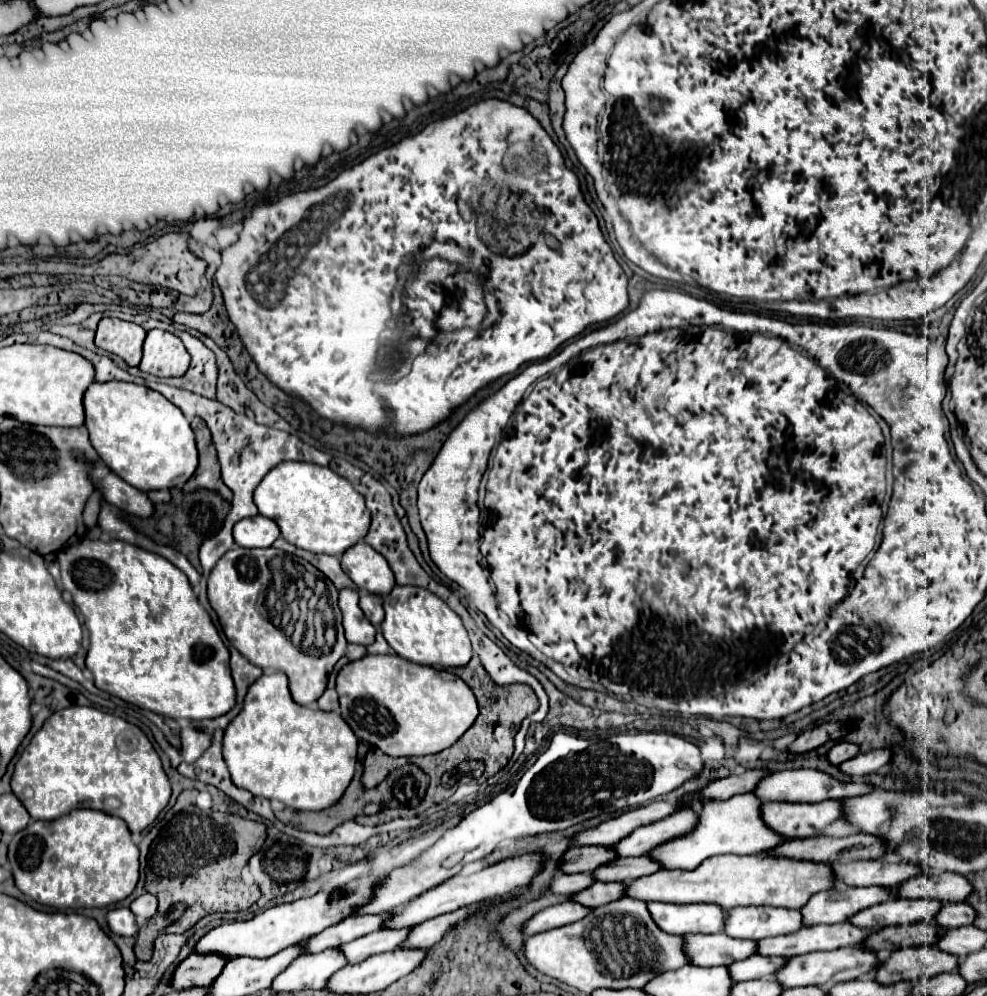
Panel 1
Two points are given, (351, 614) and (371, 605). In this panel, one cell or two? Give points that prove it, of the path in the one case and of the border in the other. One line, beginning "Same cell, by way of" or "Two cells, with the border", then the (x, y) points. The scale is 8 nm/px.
Two cells, with the border (361, 592), (359, 599), (360, 608), (366, 615), (366, 618), (378, 629)

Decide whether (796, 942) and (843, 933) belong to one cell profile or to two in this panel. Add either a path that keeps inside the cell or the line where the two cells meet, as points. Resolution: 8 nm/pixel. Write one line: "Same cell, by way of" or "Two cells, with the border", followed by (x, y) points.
Same cell, by way of (820, 936)

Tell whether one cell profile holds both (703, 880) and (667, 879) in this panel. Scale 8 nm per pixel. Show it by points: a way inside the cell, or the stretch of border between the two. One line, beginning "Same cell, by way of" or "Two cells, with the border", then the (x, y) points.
Same cell, by way of (685, 878)

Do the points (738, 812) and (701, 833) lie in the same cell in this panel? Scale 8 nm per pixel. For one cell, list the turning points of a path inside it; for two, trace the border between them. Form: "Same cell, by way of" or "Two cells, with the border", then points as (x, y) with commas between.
Same cell, by way of (719, 822)

